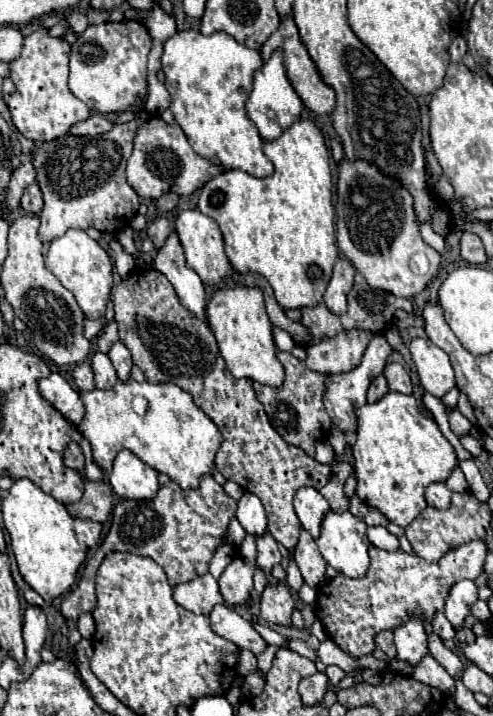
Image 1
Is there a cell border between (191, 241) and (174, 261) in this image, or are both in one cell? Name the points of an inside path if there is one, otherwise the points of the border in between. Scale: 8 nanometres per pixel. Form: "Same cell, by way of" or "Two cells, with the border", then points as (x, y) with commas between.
Two cells, with the border (173, 231), (178, 236), (179, 243), (182, 245), (186, 266), (198, 274), (205, 287)

